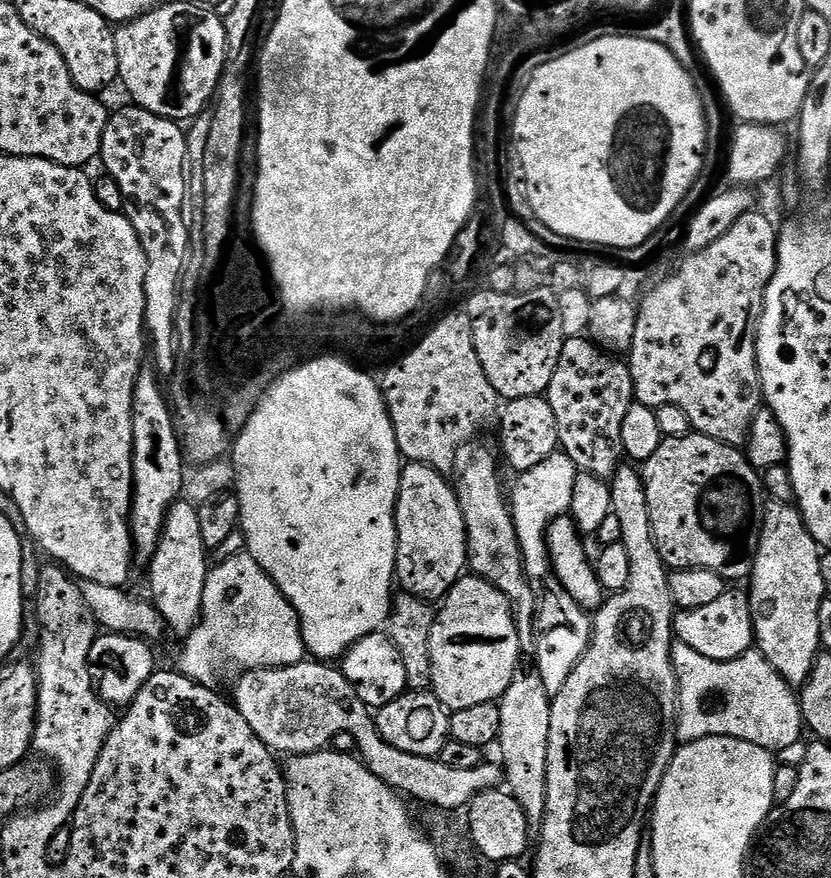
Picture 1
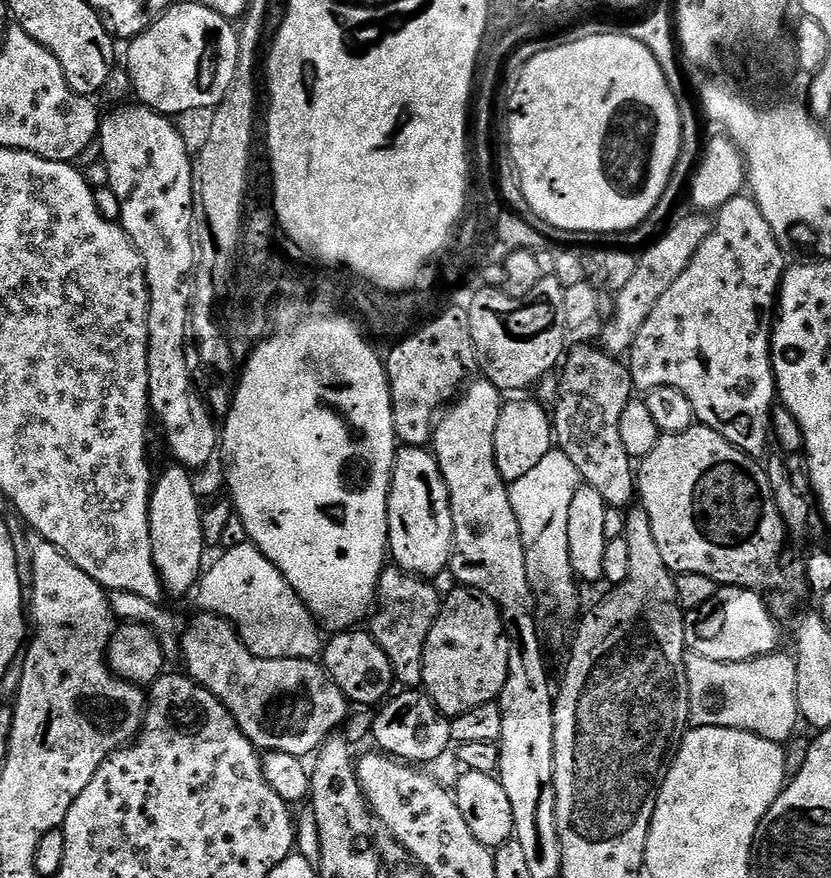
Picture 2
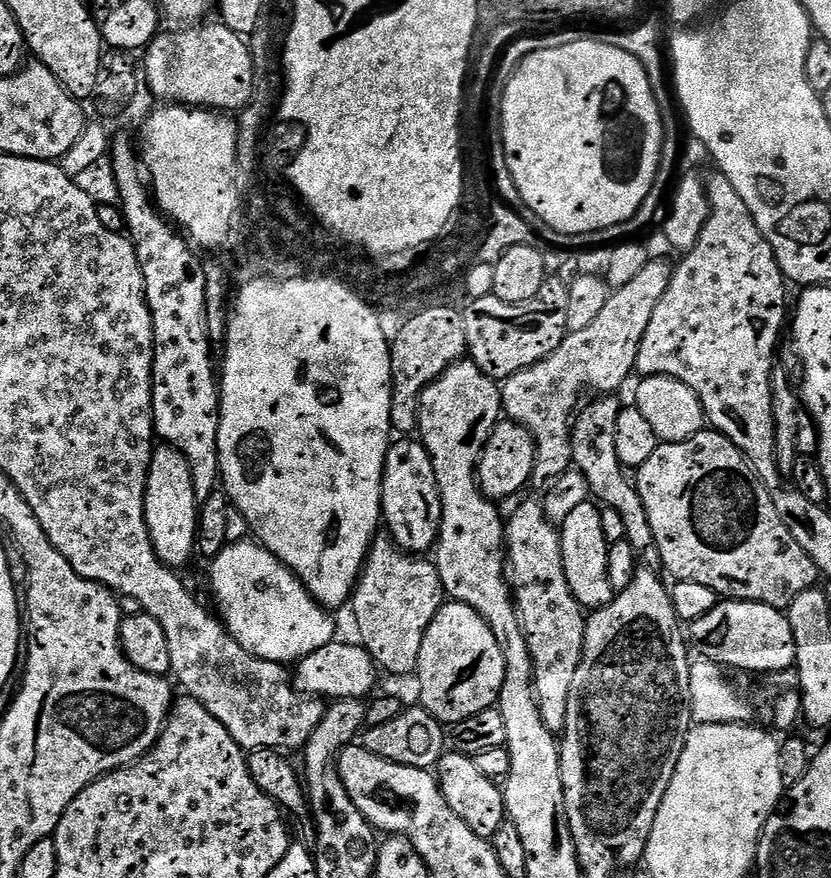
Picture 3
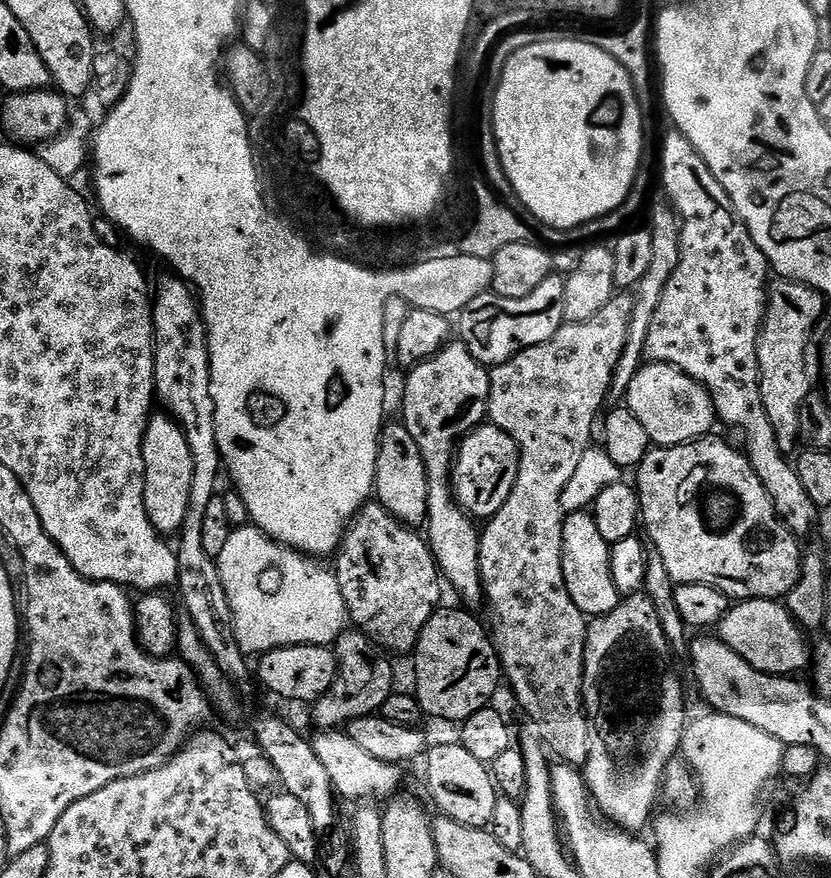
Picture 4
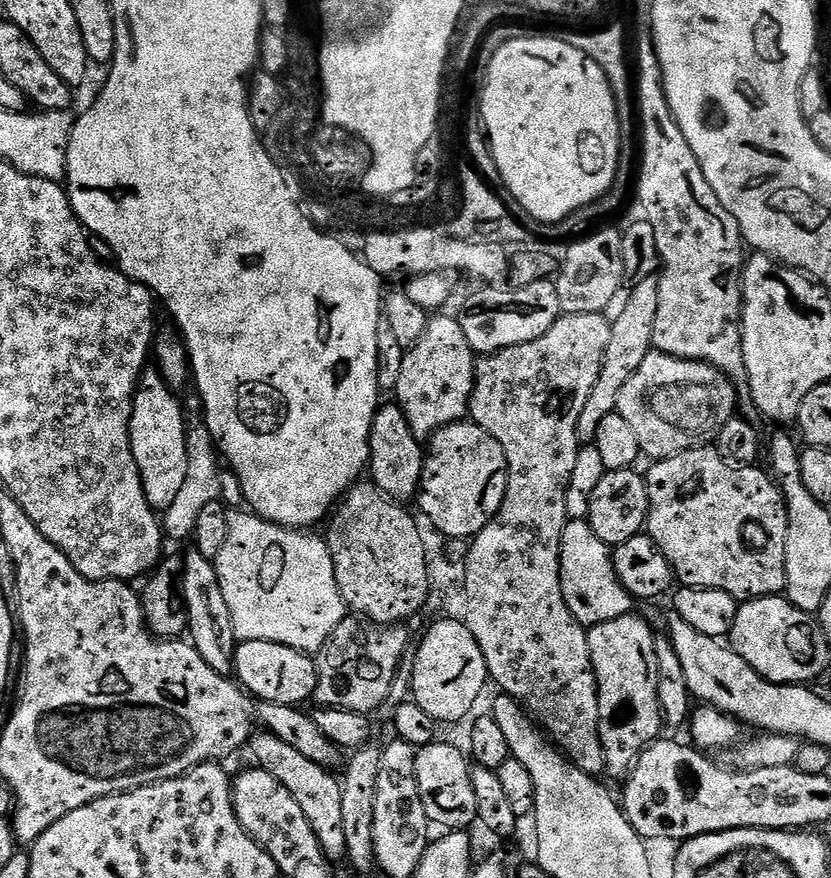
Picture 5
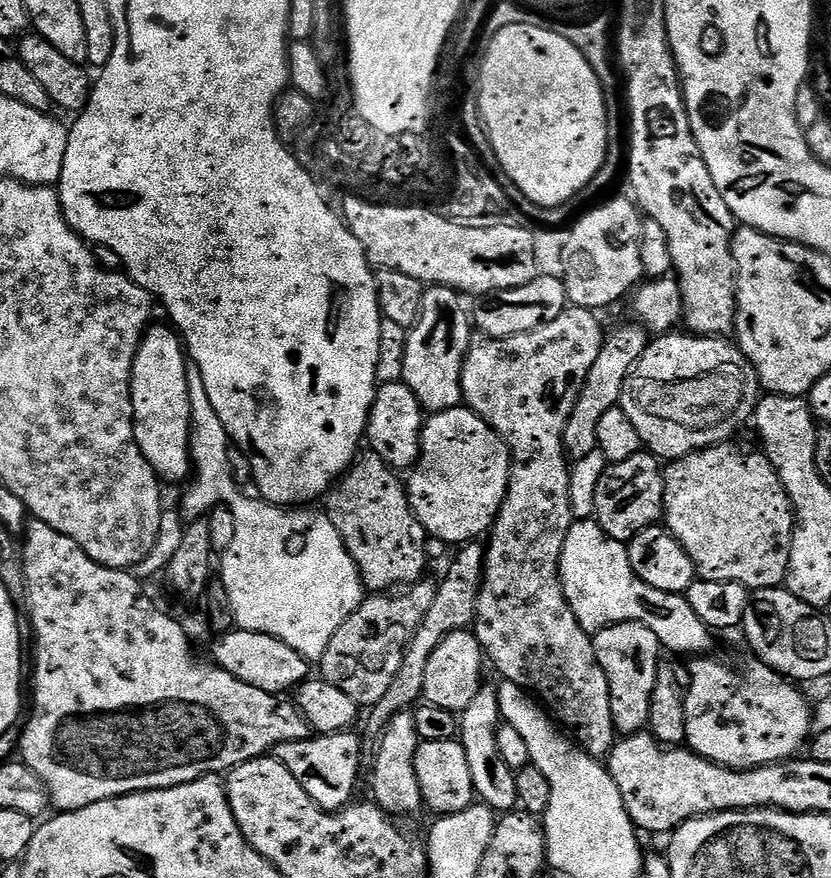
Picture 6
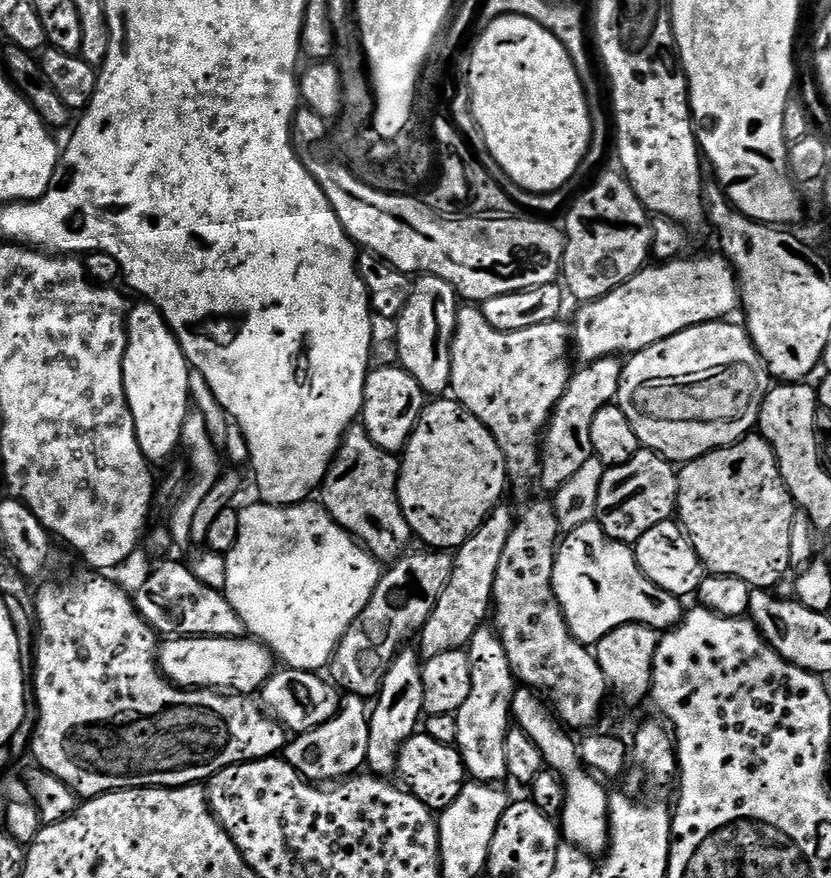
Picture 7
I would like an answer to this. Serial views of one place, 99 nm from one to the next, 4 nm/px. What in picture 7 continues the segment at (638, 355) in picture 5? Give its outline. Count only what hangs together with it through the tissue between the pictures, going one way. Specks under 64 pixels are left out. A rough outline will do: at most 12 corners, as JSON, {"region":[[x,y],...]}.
{"region":[[614,356],[573,371],[542,433],[538,481],[555,494],[593,459],[590,426],[615,401]]}

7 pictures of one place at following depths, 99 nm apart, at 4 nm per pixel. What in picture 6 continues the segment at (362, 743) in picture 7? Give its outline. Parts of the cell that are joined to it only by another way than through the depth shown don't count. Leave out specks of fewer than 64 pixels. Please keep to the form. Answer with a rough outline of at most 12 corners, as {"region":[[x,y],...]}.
{"region":[[355,731],[278,744],[298,786],[326,812],[353,803],[362,740]]}

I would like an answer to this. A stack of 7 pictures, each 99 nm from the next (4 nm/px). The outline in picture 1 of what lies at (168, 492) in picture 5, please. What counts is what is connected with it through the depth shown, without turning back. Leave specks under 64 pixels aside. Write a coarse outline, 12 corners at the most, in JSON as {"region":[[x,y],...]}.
{"region":[[181,498],[150,561],[150,599],[192,632],[210,552],[197,505]]}

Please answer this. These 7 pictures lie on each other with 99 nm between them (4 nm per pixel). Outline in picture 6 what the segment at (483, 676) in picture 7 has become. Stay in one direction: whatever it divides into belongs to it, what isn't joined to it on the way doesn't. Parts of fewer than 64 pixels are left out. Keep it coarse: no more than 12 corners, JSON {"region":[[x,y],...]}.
{"region":[[495,685],[461,713],[460,741],[477,797],[518,804],[516,774],[498,751]]}

